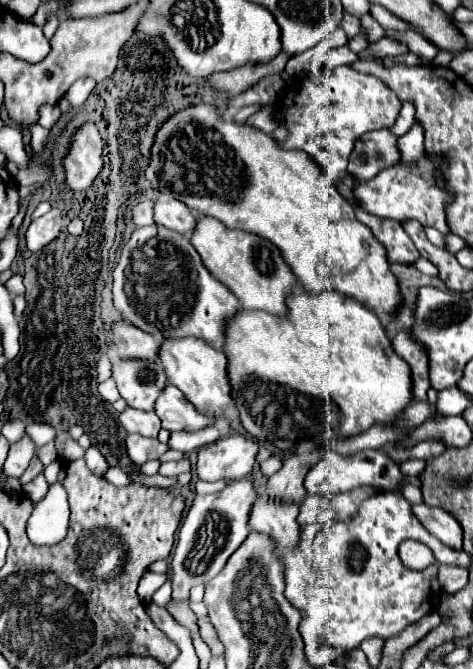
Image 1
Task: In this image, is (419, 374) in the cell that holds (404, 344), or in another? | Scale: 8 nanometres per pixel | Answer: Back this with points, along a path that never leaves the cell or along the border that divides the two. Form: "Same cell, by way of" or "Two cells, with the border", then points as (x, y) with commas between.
Same cell, by way of (416, 351)

